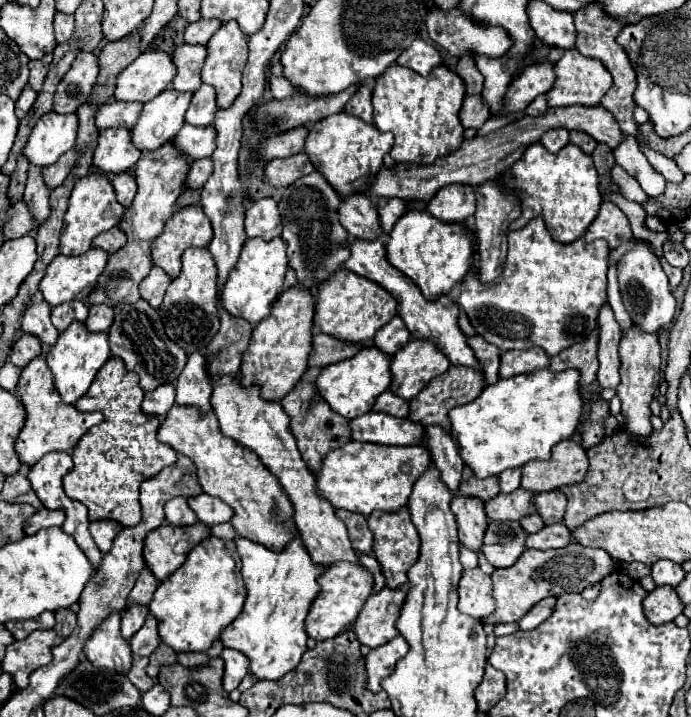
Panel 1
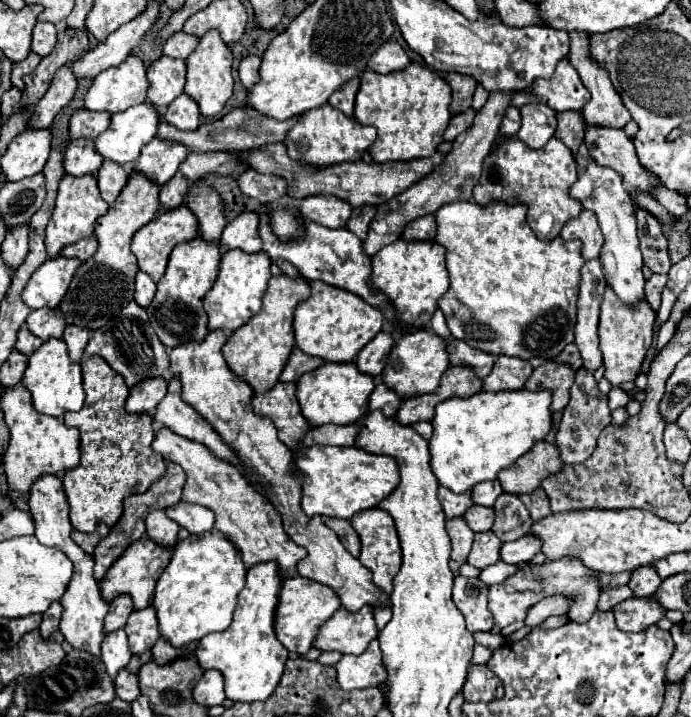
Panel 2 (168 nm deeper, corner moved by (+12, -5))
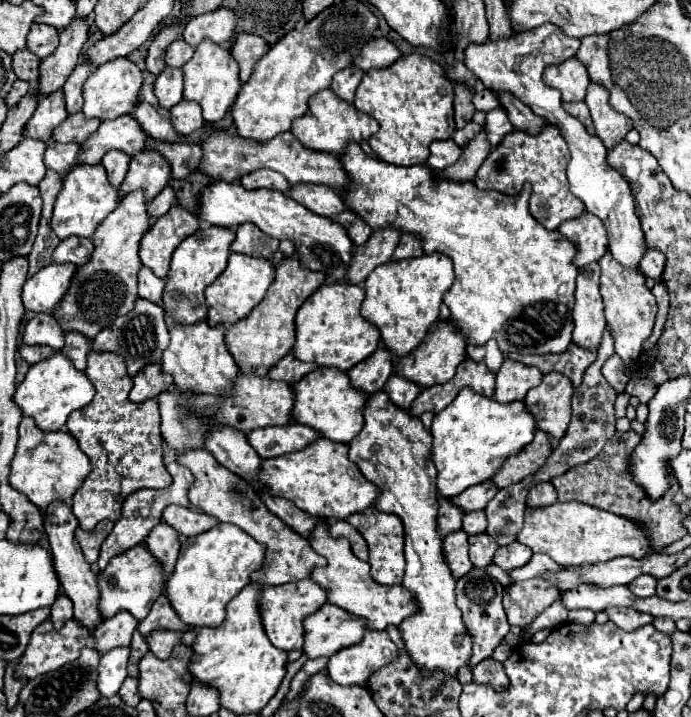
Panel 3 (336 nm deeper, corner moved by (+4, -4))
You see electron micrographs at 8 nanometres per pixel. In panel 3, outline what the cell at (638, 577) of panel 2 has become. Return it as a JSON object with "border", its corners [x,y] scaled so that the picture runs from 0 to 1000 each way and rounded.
{"border":[[[929,802],[920,810],[915,810],[909,819],[920,833],[944,833],[944,830],[949,830],[949,813],[952,813],[949,805]]]}

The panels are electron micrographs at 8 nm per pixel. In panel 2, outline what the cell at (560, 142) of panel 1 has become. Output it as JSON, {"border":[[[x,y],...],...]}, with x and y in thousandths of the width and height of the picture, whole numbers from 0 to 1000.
{"border":[[[764,142],[753,151],[755,173],[750,181],[750,192],[761,198],[767,206],[784,206],[805,181],[805,156],[784,142]]]}

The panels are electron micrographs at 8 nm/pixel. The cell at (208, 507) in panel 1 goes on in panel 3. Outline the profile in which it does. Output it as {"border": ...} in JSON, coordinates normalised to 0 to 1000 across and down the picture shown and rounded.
{"border":[[[243,704],[234,715],[234,724],[249,732],[258,743],[263,746],[289,746],[295,741],[304,741],[307,735],[315,732],[315,724],[307,721],[307,718],[298,718],[298,715],[287,715],[287,713],[278,713],[272,707],[263,707],[263,704]]]}

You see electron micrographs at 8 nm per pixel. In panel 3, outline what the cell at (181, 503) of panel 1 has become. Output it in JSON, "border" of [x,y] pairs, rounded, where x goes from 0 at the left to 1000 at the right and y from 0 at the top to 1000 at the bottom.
{"border":[[[229,729],[214,752],[211,752],[211,760],[214,766],[220,768],[220,774],[237,785],[237,802],[249,799],[252,788],[255,788],[255,780],[258,780],[258,771],[260,771],[260,752],[255,746],[255,738],[249,738],[243,729]]]}

